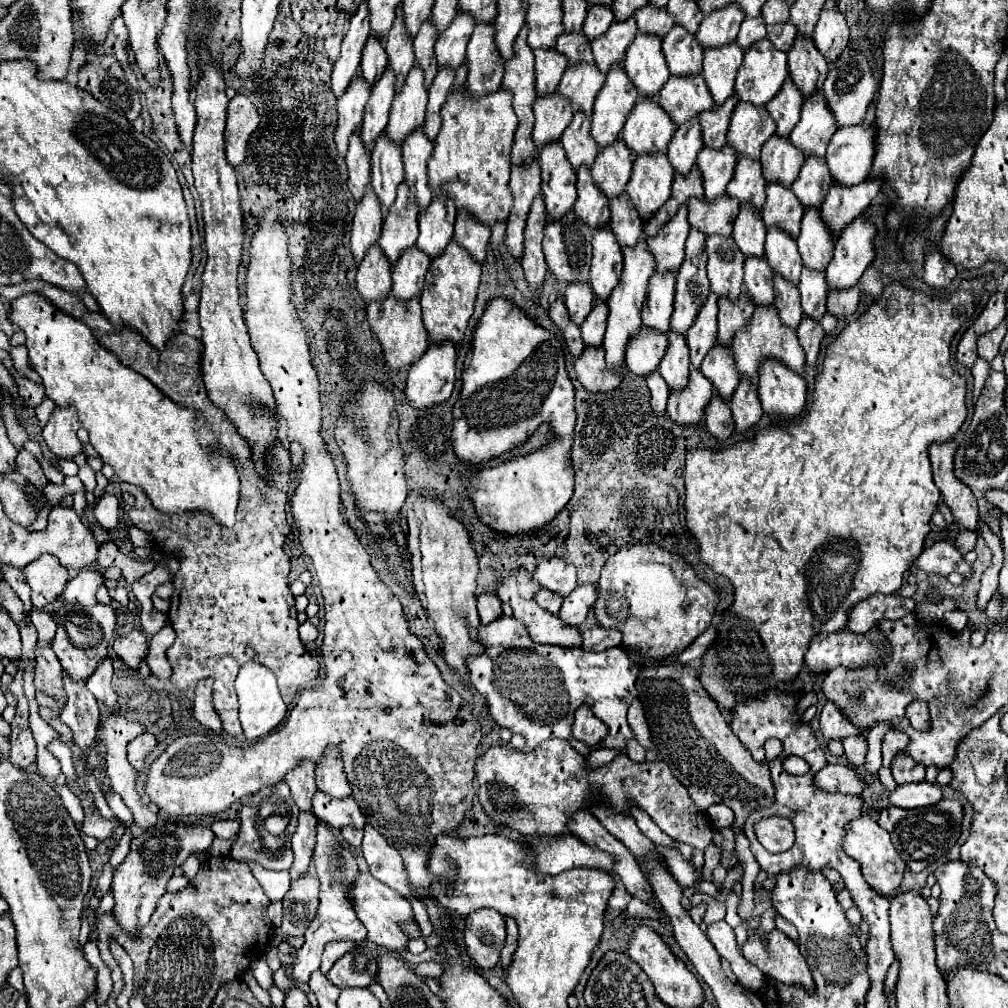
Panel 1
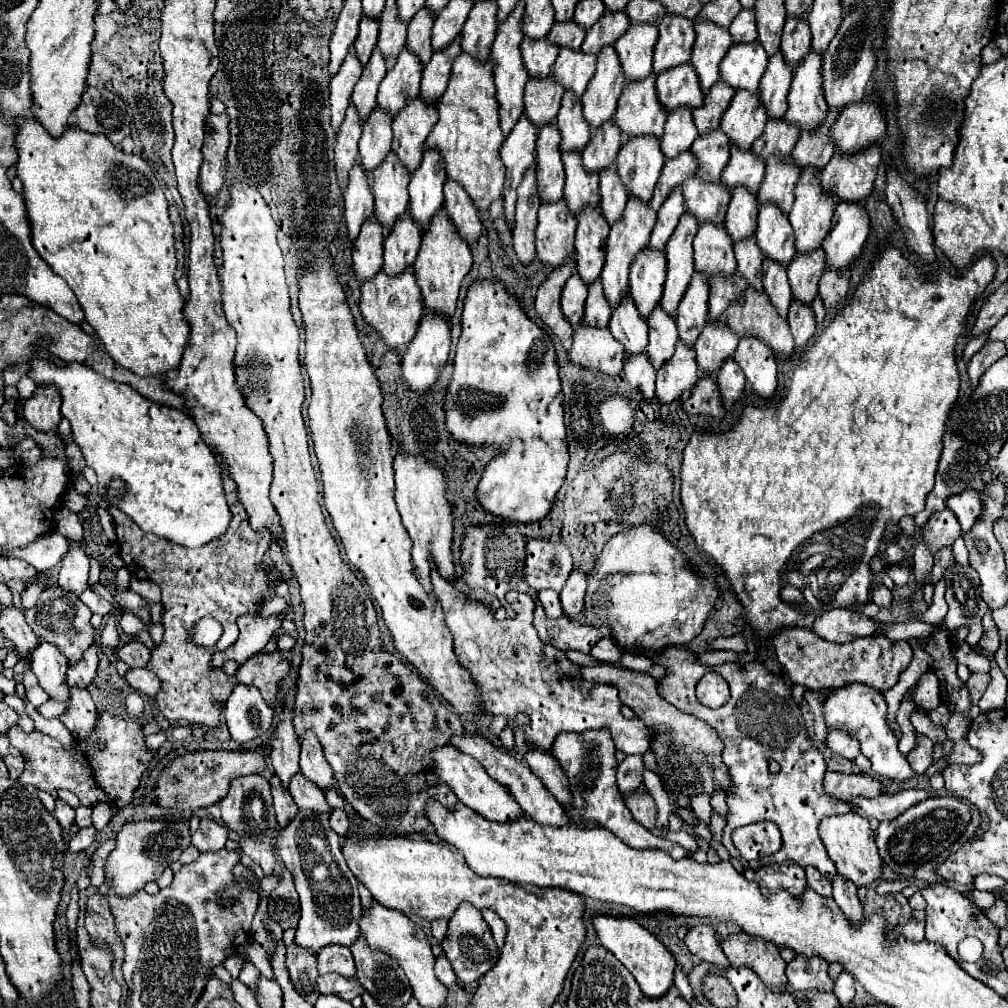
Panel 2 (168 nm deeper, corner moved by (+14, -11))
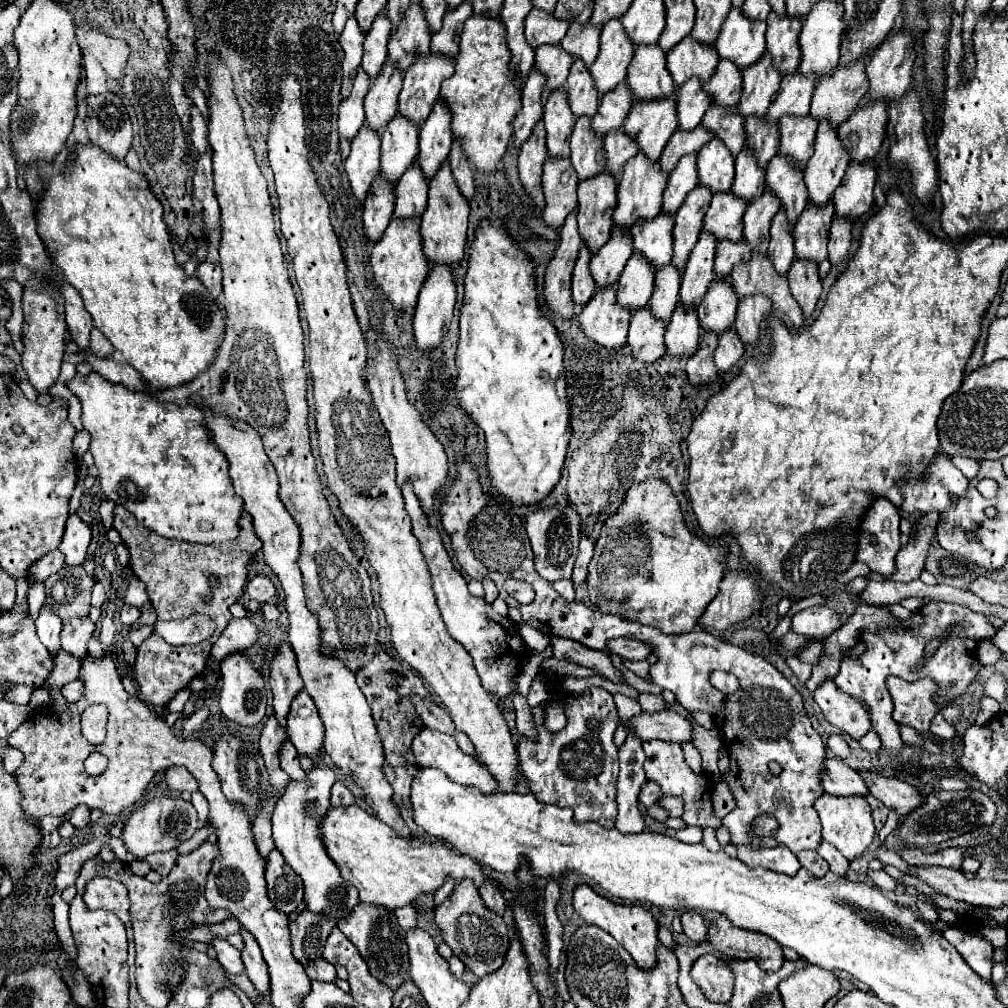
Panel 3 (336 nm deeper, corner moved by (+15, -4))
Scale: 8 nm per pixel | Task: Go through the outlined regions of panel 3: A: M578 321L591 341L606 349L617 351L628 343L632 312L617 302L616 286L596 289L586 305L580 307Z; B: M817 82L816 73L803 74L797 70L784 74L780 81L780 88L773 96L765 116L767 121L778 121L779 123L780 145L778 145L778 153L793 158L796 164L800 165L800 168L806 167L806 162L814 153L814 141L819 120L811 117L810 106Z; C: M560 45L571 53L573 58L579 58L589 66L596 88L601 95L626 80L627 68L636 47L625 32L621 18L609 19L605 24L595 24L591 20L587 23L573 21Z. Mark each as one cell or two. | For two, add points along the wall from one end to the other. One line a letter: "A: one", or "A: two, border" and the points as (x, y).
A: one
B: two, border (809, 114), (789, 114), (777, 120)
C: two, border (603, 24), (599, 33), (599, 49), (590, 66)

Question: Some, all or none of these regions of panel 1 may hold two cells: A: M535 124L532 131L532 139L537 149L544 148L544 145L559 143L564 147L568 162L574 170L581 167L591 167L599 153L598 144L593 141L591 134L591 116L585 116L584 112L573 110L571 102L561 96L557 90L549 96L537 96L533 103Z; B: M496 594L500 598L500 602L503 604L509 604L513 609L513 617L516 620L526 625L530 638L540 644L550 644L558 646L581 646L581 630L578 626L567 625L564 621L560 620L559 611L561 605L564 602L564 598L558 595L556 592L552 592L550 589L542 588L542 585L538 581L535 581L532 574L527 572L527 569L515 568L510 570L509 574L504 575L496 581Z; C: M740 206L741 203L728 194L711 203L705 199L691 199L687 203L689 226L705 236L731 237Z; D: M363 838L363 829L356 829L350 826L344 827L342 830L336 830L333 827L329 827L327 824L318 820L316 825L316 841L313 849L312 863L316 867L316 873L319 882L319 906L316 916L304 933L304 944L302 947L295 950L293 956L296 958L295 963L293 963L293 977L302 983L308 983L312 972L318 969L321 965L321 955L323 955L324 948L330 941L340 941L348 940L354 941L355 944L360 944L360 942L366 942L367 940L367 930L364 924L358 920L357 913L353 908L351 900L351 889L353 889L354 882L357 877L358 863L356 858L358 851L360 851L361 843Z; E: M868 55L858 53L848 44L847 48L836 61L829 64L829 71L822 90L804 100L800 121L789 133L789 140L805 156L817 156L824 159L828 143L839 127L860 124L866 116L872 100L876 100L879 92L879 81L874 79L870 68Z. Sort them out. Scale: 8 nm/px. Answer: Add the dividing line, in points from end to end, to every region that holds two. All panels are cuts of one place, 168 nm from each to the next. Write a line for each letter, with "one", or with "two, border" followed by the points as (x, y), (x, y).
A: two, border (573, 110), (570, 122), (563, 130), (558, 142)
B: two, border (543, 588), (534, 599), (546, 610), (558, 614)
C: one
D: two, border (341, 830), (340, 836), (357, 851)
E: two, border (822, 90), (824, 101), (839, 126)

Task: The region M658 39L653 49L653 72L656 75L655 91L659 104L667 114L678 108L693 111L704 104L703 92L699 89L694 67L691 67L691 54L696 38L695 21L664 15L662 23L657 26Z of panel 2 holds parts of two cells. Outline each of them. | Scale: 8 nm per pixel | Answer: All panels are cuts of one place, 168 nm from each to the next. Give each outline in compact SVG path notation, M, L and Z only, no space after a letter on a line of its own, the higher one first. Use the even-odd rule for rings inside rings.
M664 15L657 28L658 39L653 49L655 75L691 63L696 38L695 21Z
M691 63L656 75L655 91L667 114L682 107L693 111L704 104L705 95L699 89L699 80Z

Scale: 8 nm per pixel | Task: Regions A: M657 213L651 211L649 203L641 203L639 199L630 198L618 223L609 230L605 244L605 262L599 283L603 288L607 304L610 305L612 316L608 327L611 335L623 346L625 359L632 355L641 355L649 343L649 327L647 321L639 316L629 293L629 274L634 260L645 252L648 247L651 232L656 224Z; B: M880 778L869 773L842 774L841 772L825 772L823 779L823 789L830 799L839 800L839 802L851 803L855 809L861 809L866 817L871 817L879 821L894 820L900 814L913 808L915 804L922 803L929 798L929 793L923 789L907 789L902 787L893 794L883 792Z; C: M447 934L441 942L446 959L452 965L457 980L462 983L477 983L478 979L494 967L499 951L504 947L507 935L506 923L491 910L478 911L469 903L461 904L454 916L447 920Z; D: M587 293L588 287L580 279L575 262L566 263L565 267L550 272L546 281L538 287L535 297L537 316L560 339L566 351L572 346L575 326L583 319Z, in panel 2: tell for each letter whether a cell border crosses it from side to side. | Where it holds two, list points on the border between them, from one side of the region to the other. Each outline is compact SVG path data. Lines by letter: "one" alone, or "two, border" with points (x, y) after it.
A: two, border (628, 294), (620, 305), (612, 311)
B: two, border (883, 792), (873, 797), (852, 798), (849, 801)
C: two, border (481, 911), (481, 916), (491, 932), (495, 945), (499, 949)
D: two, border (575, 269), (563, 283), (558, 300), (561, 314), (574, 327)

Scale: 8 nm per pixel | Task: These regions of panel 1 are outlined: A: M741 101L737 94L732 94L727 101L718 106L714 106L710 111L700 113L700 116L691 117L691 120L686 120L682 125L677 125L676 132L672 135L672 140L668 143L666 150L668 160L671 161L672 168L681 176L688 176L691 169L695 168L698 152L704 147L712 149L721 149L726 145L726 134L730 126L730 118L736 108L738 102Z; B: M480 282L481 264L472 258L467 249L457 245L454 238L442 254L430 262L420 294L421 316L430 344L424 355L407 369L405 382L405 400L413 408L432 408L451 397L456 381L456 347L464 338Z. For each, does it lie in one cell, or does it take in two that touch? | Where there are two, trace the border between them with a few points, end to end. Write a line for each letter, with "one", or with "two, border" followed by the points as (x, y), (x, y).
A: two, border (699, 116), (700, 135), (705, 146)
B: two, border (430, 343), (450, 342), (456, 346)

